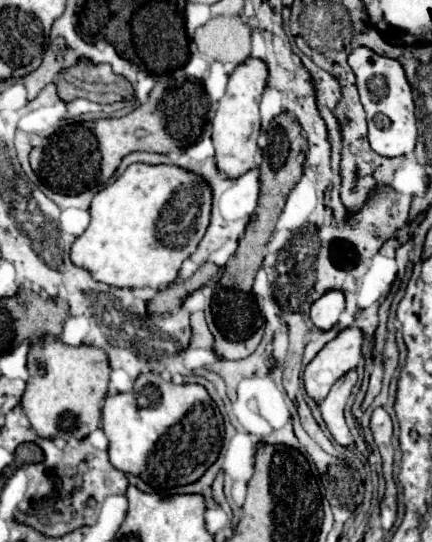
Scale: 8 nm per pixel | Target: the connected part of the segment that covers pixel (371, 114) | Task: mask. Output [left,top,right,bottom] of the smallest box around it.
[349,47,415,157]

